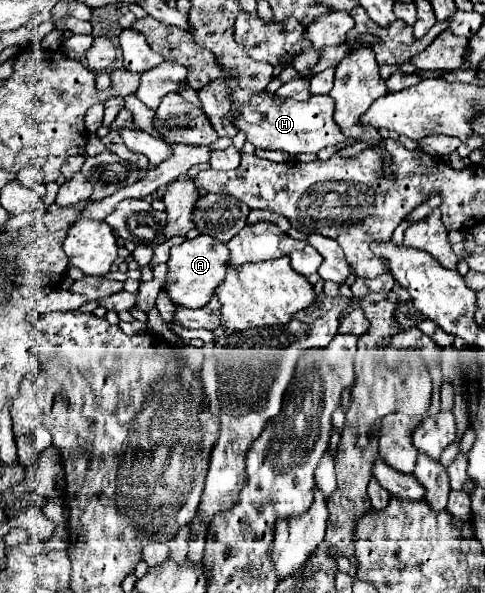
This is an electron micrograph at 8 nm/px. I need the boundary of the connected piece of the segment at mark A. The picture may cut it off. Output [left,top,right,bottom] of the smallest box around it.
[166,235,230,309]

